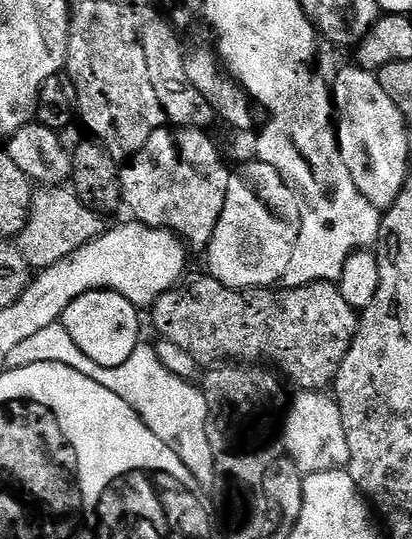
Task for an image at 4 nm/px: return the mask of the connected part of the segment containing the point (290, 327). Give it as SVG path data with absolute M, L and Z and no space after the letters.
M202 273L198 279L193 279L190 283L188 283L188 281L182 282L167 293L163 293L153 302L151 314L153 314L153 327L161 334L160 338L164 340L164 342L177 345L179 349L183 349L183 353L190 355L198 365L221 365L224 364L221 363L224 359L233 359L229 361L240 361L245 365L253 365L253 362L255 362L257 358L266 359L267 362L274 363L274 365L281 370L283 378L290 379L290 381L294 383L294 388L303 391L321 391L332 384L333 376L337 373L337 369L341 364L341 359L345 356L350 344L353 343L353 334L357 332L357 324L359 322L358 312L343 301L341 288L333 281L328 283L308 283L302 287L290 287L288 289L258 287L248 291L235 291L225 287L219 281L215 281L212 275L208 273Z

